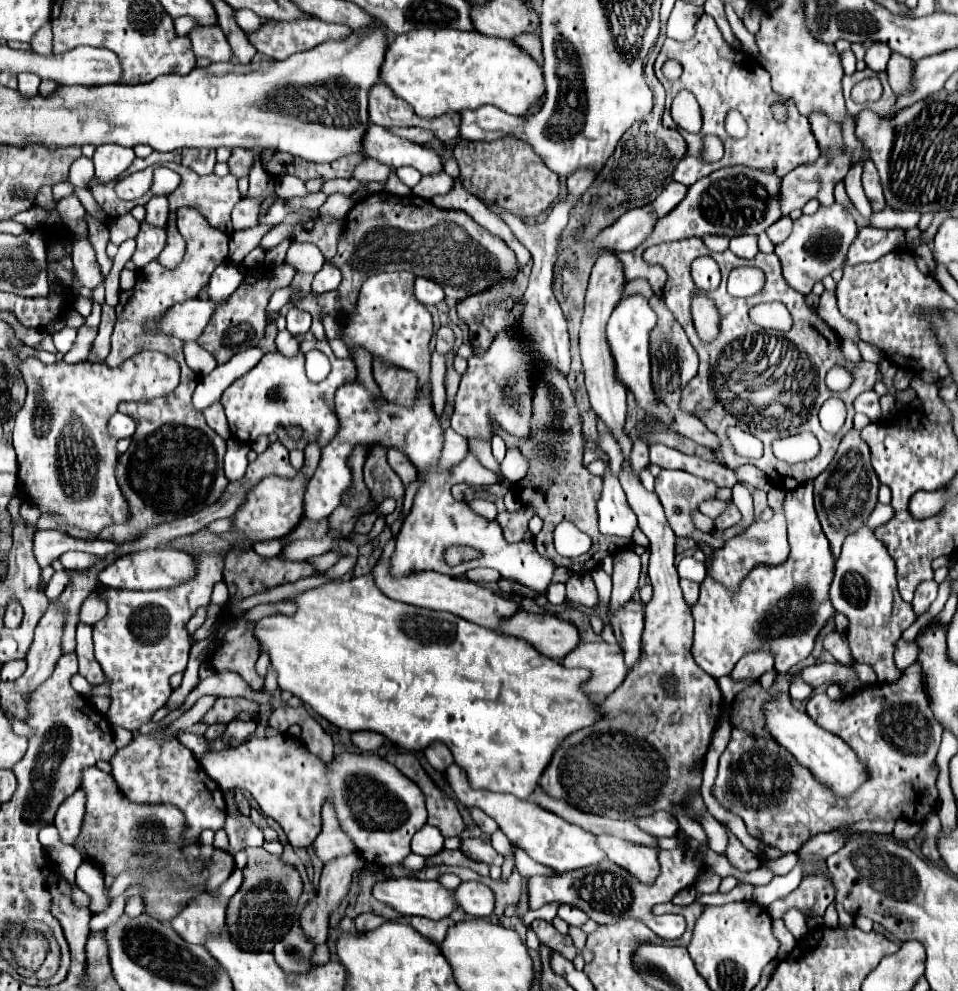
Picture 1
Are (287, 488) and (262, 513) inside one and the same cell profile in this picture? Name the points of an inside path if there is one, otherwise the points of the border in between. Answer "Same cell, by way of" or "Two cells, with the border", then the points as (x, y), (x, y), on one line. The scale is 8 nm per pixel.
Same cell, by way of (272, 500)

